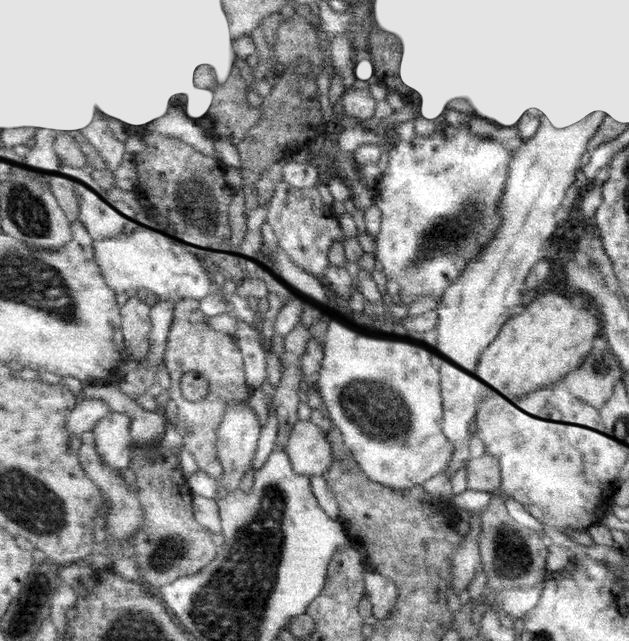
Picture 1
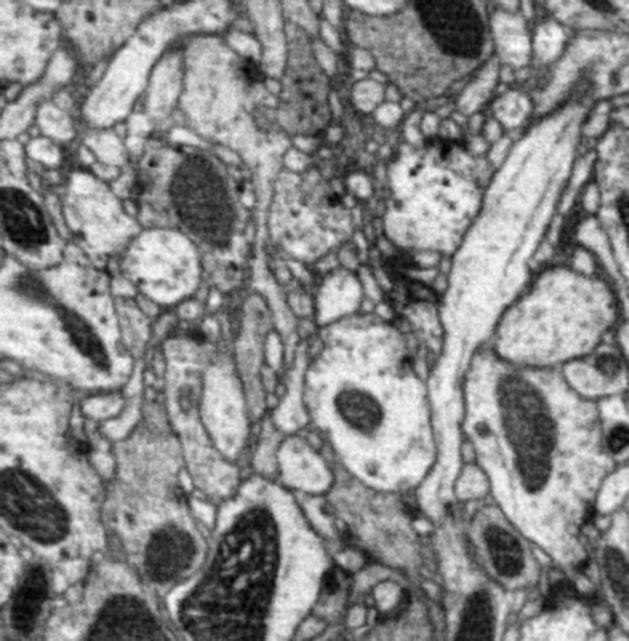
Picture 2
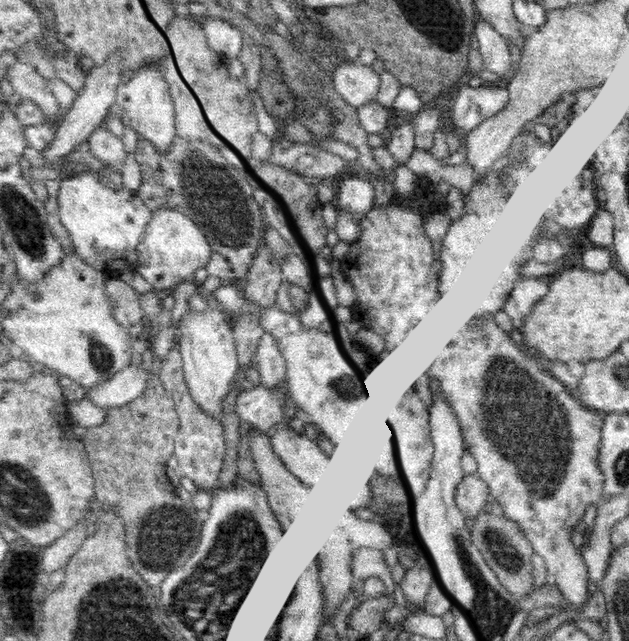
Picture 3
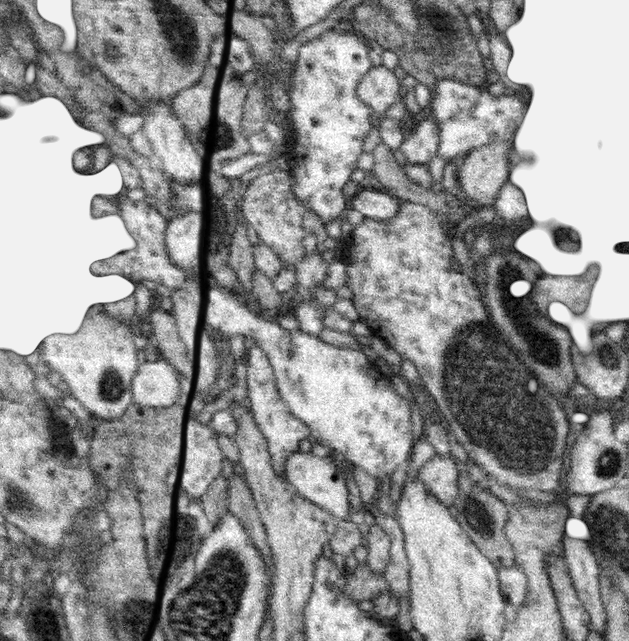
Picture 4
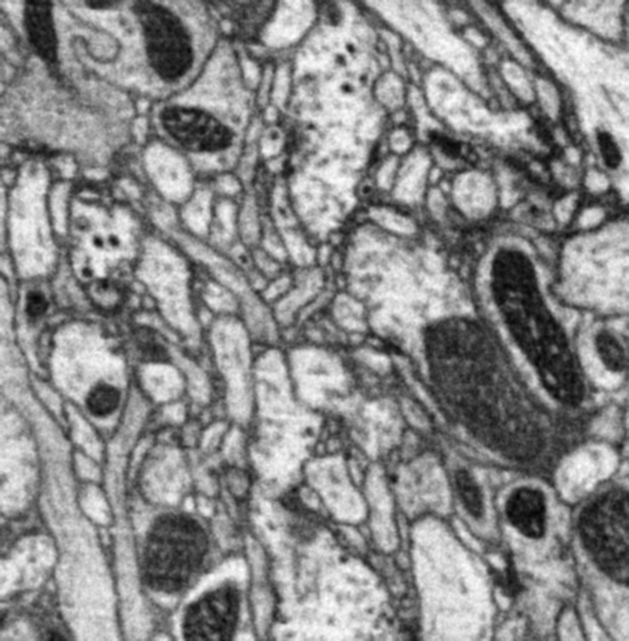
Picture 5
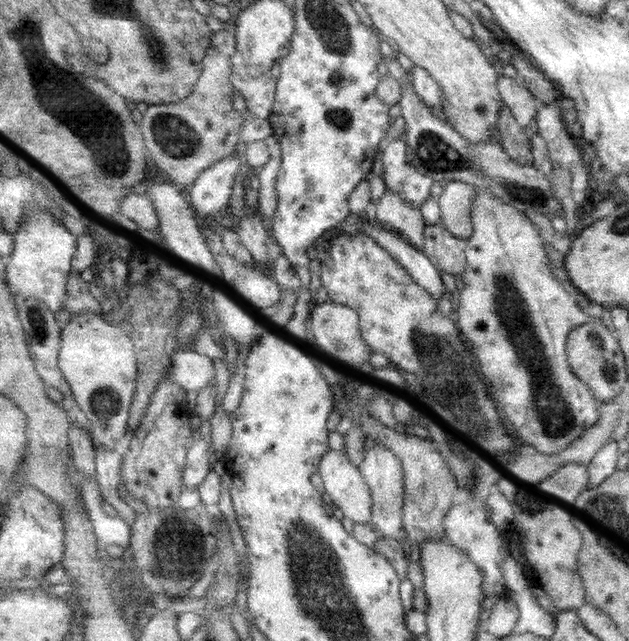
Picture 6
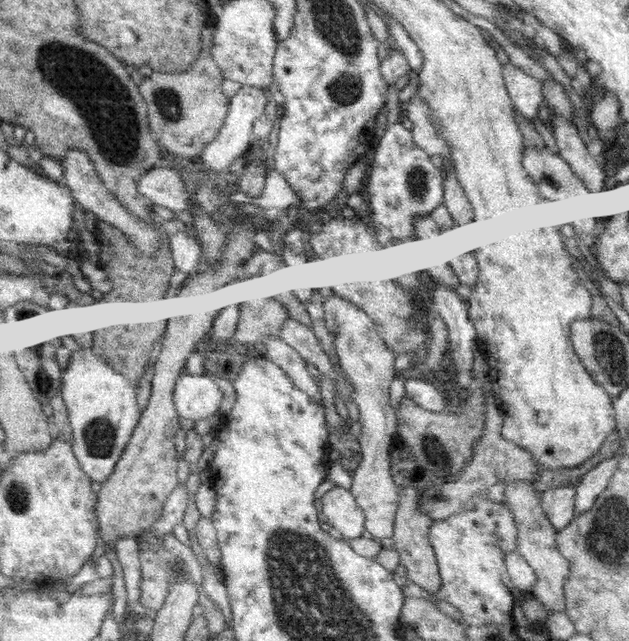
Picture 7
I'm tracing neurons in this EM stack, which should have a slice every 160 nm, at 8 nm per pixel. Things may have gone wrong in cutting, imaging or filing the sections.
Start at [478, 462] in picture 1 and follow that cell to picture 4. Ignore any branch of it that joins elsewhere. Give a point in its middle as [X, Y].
[442, 477]

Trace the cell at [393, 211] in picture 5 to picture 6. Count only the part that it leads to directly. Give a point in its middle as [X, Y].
[421, 268]

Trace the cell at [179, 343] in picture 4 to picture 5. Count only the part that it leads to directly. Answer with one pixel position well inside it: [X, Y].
[201, 389]

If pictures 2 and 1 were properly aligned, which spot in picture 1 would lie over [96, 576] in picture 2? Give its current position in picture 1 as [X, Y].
[98, 570]

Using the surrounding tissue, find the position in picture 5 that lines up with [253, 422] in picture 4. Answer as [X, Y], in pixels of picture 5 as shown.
[263, 424]

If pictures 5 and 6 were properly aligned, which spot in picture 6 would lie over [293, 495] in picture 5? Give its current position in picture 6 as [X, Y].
[300, 484]

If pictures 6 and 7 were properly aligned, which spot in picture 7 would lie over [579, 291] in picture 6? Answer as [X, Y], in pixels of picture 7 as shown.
[588, 291]

